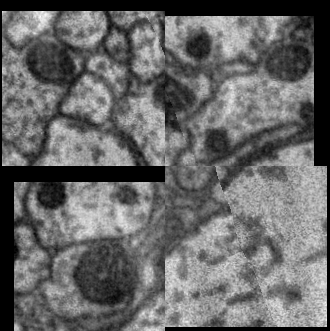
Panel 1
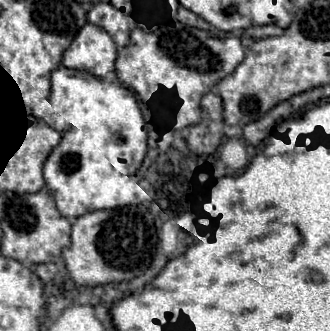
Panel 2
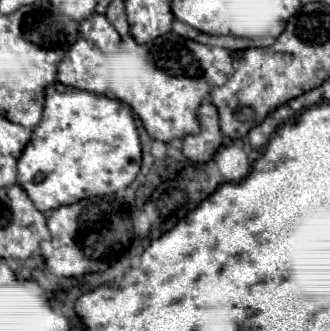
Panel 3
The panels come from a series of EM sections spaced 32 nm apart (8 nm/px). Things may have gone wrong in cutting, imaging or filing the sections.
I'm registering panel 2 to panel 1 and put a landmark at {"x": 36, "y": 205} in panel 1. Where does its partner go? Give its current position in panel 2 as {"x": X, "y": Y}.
{"x": 55, "y": 173}

